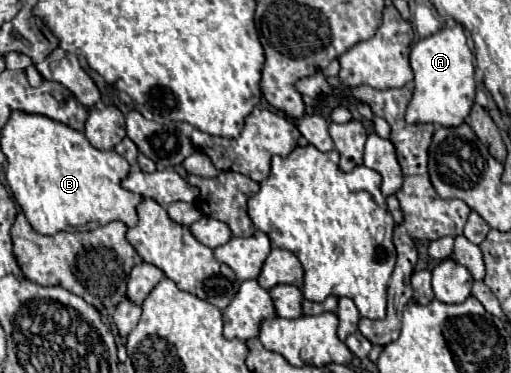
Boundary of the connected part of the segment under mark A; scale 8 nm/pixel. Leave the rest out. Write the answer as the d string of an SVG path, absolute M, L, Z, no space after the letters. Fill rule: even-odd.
M441 28L439 32L421 38L411 48L411 70L415 74L413 98L407 106L405 120L409 124L439 124L453 128L465 122L475 100L475 68L473 52L467 46L463 28Z

